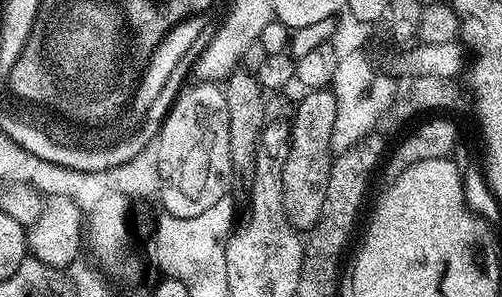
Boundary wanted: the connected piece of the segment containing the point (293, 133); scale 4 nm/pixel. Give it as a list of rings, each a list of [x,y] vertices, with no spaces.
[[[312,90],[300,100],[296,117],[290,123],[288,153],[282,166],[284,209],[288,220],[297,232],[307,233],[322,214],[322,202],[326,199],[326,182],[330,182],[330,166],[334,155],[330,146],[330,134],[334,134],[336,100],[331,91]]]

